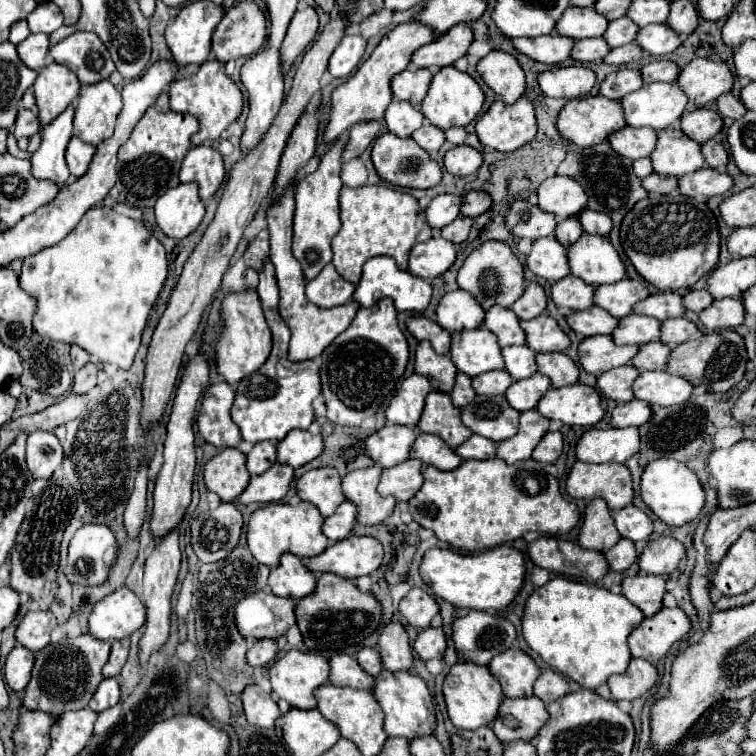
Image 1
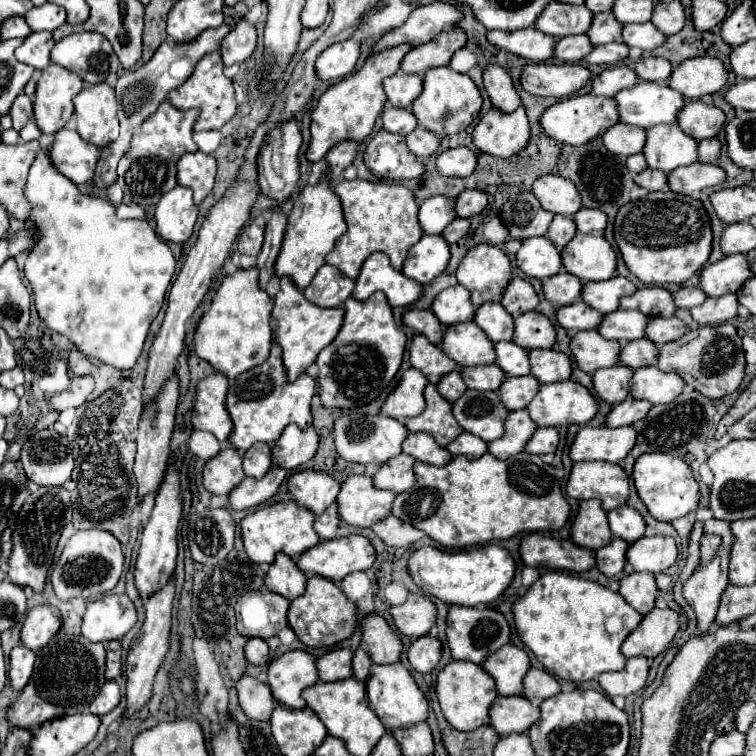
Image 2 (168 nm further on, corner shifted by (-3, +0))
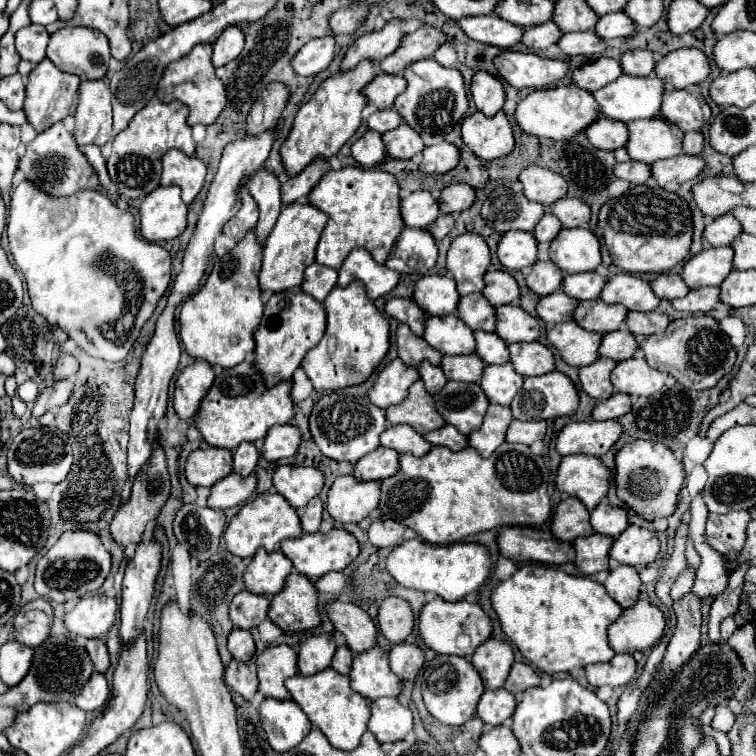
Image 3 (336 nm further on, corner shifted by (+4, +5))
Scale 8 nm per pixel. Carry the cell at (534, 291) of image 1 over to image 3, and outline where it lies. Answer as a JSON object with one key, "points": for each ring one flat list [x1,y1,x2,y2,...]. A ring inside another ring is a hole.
{"points":[[488,270,484,274,484,298,496,308,504,304,518,304,520,302,520,288,516,280,504,270]]}

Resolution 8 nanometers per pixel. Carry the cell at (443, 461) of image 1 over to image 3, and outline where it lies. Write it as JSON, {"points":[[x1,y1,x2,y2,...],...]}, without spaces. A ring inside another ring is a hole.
{"points":[[406,424,386,428,380,436,380,444,386,446,386,448,394,448,398,454,410,452,414,456,424,456,432,448,420,434,416,434]]}

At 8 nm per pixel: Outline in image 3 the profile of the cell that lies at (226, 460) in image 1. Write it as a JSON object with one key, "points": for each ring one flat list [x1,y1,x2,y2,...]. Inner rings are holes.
{"points":[[200,448,186,460,186,480,192,486,214,486,232,472,232,452,224,448]]}

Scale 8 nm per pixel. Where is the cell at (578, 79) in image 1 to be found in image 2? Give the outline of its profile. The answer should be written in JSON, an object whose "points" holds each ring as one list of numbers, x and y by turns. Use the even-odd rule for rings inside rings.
{"points":[[535,63,527,65,521,73,521,85,527,93,557,99,577,93,589,79,591,73,583,65]]}

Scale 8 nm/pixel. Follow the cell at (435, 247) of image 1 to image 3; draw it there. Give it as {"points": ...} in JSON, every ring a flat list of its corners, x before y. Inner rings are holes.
{"points":[[404,228,390,252,388,260,384,262,388,268,400,274,428,274,434,268,438,258,438,248,428,230,422,228]]}

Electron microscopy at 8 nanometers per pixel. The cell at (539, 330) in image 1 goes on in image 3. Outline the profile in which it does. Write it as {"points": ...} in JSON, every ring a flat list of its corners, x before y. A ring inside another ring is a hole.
{"points":[[504,304,496,308,496,334,506,342,534,342,540,334,538,320,526,314,520,306]]}

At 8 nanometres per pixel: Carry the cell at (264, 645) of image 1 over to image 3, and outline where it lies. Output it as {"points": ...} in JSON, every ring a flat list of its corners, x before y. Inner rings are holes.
{"points":[[234,628,228,636,228,650,230,654,240,660,240,662,248,662,254,654,256,654,256,646,254,646,254,638,248,630,242,628]]}

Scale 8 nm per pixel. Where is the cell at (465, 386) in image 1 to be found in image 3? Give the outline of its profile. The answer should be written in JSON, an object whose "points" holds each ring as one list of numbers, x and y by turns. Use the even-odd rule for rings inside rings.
{"points":[[420,362,418,366,418,372,420,372,420,378,424,382,424,388,430,392,430,394,436,394,444,388,444,384,448,382,444,372,438,368,438,366,432,366,428,362]]}

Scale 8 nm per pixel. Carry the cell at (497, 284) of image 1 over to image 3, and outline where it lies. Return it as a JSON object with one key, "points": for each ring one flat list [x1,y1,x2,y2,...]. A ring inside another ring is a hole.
{"points":[[460,234,452,240,446,268,458,284,458,294,466,296,470,292,480,292,484,288,484,272,490,266,490,250,482,236,478,234]]}

